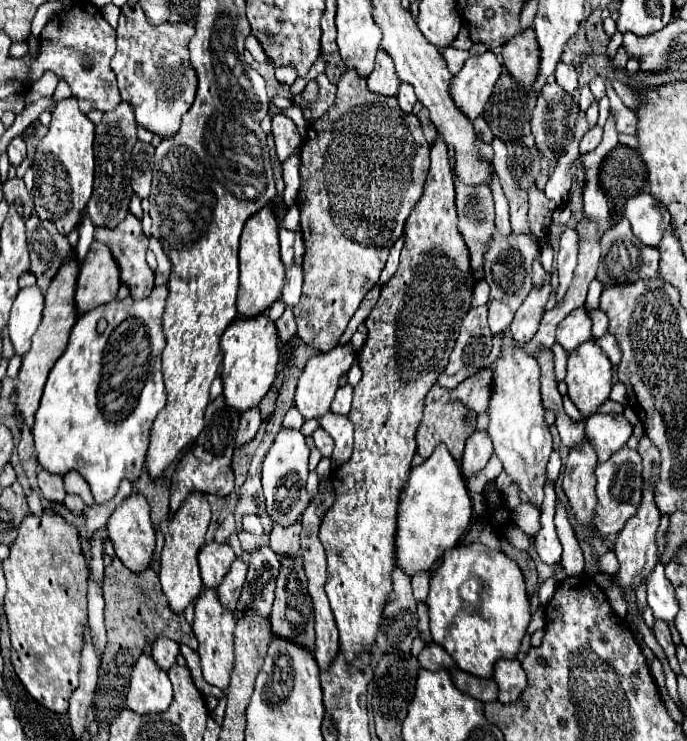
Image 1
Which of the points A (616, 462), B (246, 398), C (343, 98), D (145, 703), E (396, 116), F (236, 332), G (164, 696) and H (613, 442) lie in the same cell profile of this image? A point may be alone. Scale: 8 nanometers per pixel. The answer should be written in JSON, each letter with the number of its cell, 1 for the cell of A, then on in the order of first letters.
{"A":1,"B":2,"C":3,"D":4,"E":3,"F":2,"G":4,"H":5}

